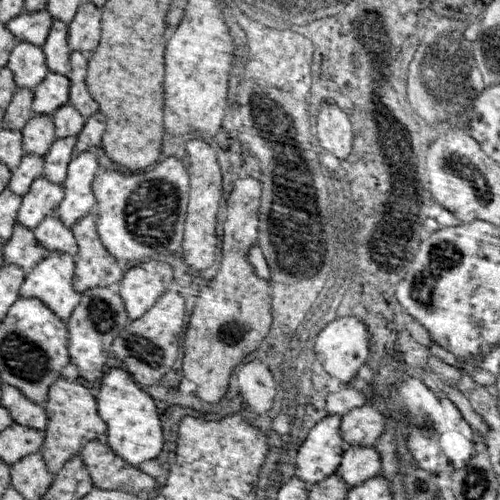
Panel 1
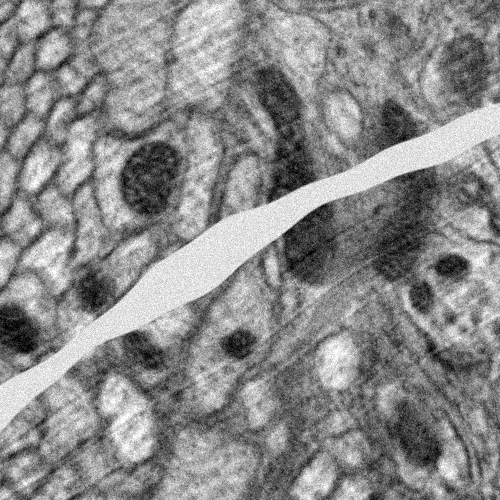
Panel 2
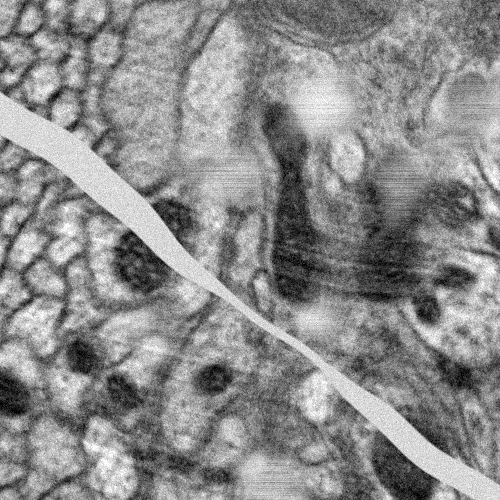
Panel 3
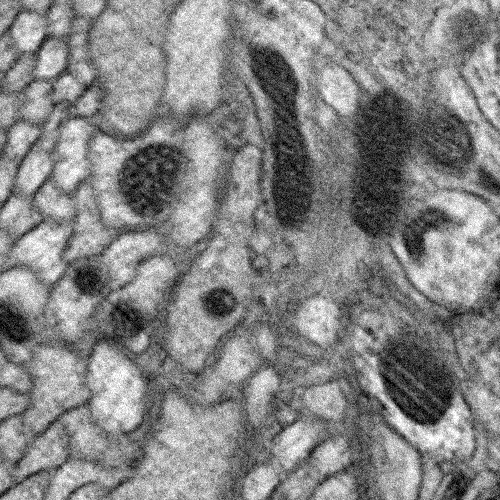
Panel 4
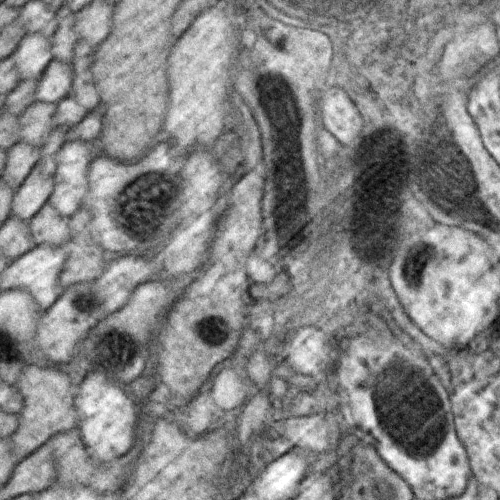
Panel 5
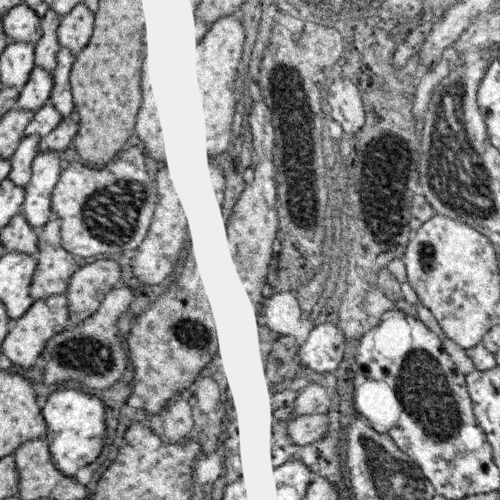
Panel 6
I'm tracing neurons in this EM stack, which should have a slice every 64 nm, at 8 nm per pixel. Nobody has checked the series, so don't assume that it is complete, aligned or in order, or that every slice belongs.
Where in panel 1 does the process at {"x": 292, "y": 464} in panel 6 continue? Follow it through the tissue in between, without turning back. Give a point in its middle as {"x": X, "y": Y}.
{"x": 319, "y": 455}

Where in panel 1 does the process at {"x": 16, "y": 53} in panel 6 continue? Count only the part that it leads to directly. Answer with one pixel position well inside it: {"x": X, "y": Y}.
{"x": 27, "y": 61}

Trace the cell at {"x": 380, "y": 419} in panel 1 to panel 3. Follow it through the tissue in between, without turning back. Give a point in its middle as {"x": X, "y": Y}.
{"x": 325, "y": 481}

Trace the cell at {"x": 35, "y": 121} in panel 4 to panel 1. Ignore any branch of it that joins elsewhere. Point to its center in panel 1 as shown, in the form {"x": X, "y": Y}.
{"x": 38, "y": 135}

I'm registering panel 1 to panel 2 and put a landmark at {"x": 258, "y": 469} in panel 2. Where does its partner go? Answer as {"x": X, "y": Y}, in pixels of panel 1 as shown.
{"x": 257, "y": 455}

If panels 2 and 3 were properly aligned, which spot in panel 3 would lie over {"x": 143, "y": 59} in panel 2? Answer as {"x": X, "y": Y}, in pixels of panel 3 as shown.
{"x": 158, "y": 112}

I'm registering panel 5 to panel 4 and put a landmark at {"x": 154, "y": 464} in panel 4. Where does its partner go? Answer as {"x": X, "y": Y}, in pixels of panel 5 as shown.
{"x": 145, "y": 488}

